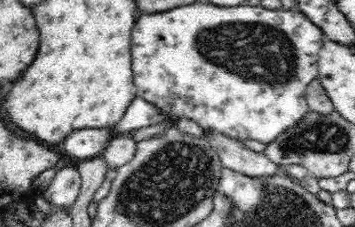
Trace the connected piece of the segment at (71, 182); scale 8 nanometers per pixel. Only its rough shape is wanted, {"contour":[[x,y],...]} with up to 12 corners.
{"contour":[[57,170],[42,192],[52,208],[69,208],[78,198],[81,174]]}

